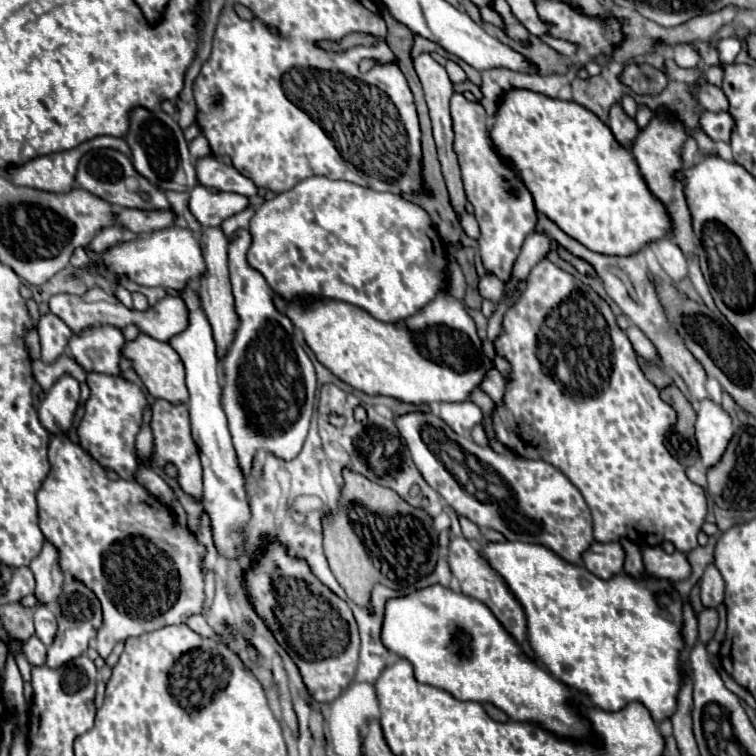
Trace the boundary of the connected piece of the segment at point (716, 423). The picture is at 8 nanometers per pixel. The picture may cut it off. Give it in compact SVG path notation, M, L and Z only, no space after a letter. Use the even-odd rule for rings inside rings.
M702 400L696 416L696 442L704 468L712 468L722 458L734 434L730 416L712 400Z

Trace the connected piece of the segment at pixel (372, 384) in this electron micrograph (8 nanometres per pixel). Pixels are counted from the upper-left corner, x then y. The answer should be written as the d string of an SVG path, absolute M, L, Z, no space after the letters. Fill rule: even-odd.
M438 292L426 308L420 308L414 316L408 316L398 322L380 322L370 316L366 310L326 298L294 298L284 300L274 294L274 306L278 312L288 316L292 324L302 332L308 348L316 358L332 370L342 382L366 392L366 394L384 394L410 404L430 404L430 402L462 402L468 400L474 386L480 384L484 372L494 364L484 356L480 338L472 318L466 314L462 302L454 300L448 292Z

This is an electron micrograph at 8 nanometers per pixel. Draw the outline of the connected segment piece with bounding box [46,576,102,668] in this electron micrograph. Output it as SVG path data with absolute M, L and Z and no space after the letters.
M66 576L64 580L56 614L58 614L58 634L56 634L54 644L48 648L48 660L46 660L50 668L62 666L68 660L84 654L90 640L96 636L98 628L102 628L102 608L98 604L98 598L94 596L94 592L90 592L90 588L86 588L86 584L70 576Z

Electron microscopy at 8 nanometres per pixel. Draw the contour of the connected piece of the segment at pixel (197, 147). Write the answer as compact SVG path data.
M198 136L198 138L194 138L194 140L190 142L190 154L192 154L192 158L194 158L194 160L196 160L196 158L202 158L202 156L208 156L208 154L212 154L208 140L206 140L204 136Z

